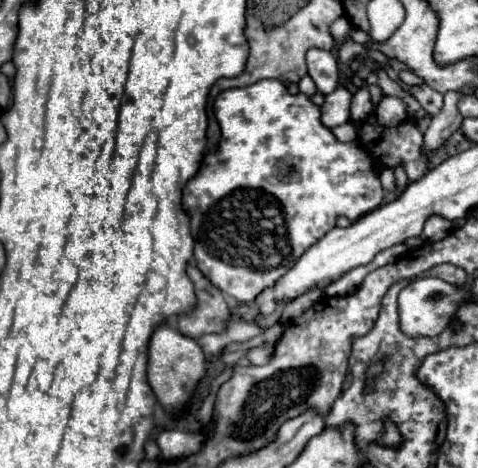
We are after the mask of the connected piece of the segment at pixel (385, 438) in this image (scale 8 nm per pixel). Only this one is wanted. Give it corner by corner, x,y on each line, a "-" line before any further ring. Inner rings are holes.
385,418
383,420
383,430
381,430
381,436
377,438
377,442
379,442
379,446
397,450
403,444
403,436
399,434
399,426
395,422
391,422
389,418

